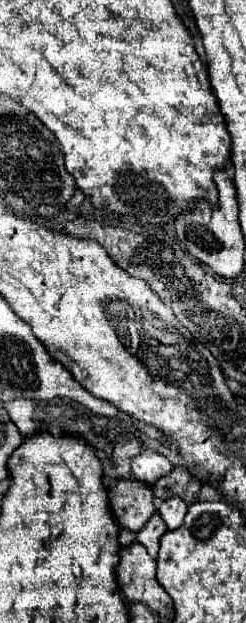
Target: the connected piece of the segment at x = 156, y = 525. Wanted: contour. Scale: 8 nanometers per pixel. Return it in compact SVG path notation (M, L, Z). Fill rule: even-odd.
M155 512L155 514L149 518L147 526L143 526L143 530L137 532L137 540L147 548L147 552L149 552L151 558L157 558L159 540L161 540L161 536L163 536L165 532L167 532L167 526L165 526L163 518L159 516L159 512Z

